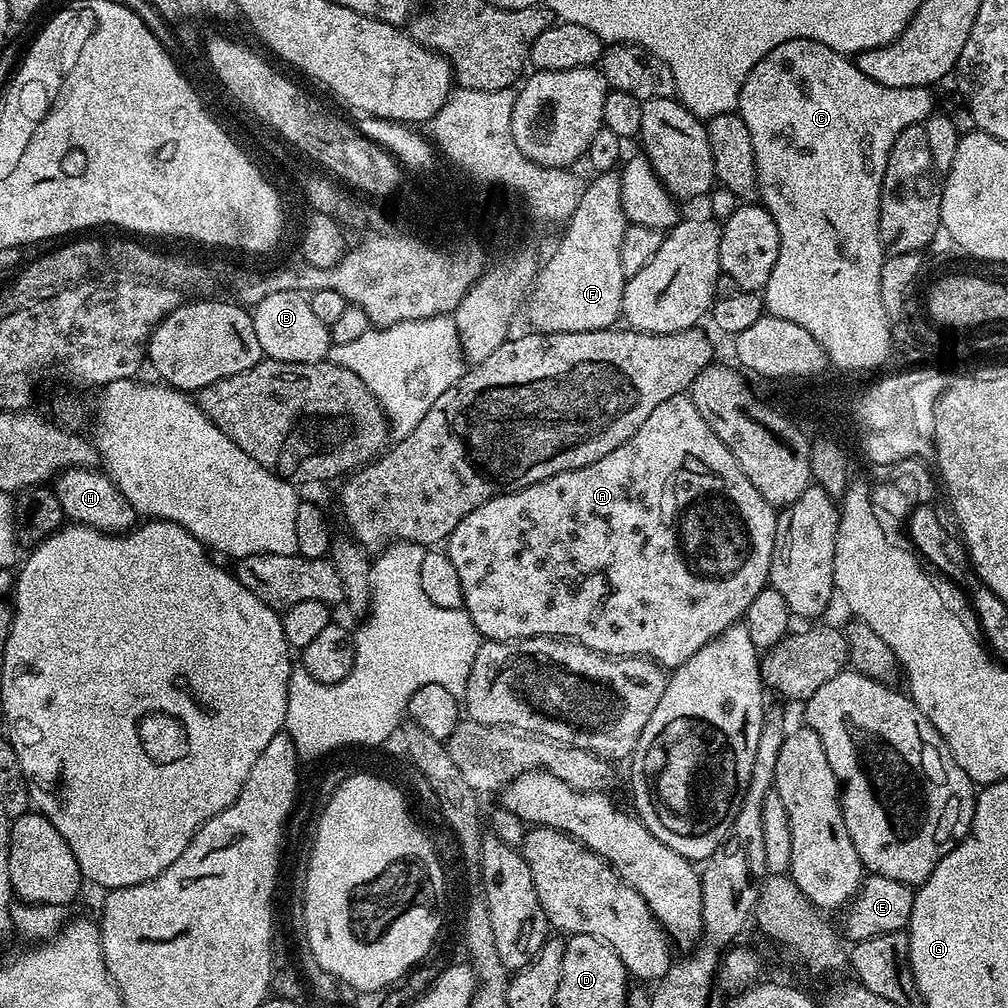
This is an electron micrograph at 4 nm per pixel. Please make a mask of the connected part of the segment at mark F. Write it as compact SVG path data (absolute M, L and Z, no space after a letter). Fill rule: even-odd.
M615 171L591 177L574 214L563 225L564 237L548 261L539 265L526 297L526 312L537 332L597 332L621 319L626 279L622 270L622 234L626 227L620 178Z

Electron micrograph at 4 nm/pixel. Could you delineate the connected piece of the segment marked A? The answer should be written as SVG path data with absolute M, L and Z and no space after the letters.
M681 394L656 407L635 434L618 446L618 450L610 450L606 458L598 458L598 462L585 468L559 472L557 476L532 484L520 492L495 496L490 502L478 506L478 510L466 514L466 518L462 518L449 534L446 551L462 581L463 609L470 614L472 625L485 641L519 642L536 637L575 640L605 658L643 658L665 670L675 670L732 624L741 623L750 602L754 602L756 595L768 584L777 515L777 509L768 504L758 490L754 490L750 478L742 474L742 466L738 466L722 438L718 438L718 434L710 430L706 418L698 414L691 395Z

